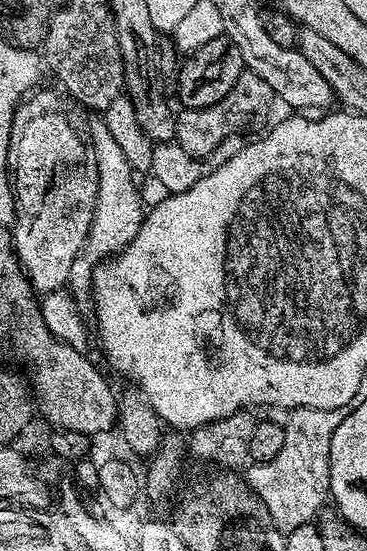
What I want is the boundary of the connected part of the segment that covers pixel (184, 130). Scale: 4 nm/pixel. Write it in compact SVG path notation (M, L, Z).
M244 70L239 81L235 81L231 91L218 103L203 109L191 107L176 112L175 142L194 159L204 160L204 155L211 154L224 139L229 139L232 135L241 135L248 127L253 127L256 123L263 122L264 119L268 120L270 118L269 107L274 101L274 93L266 81L255 73Z

